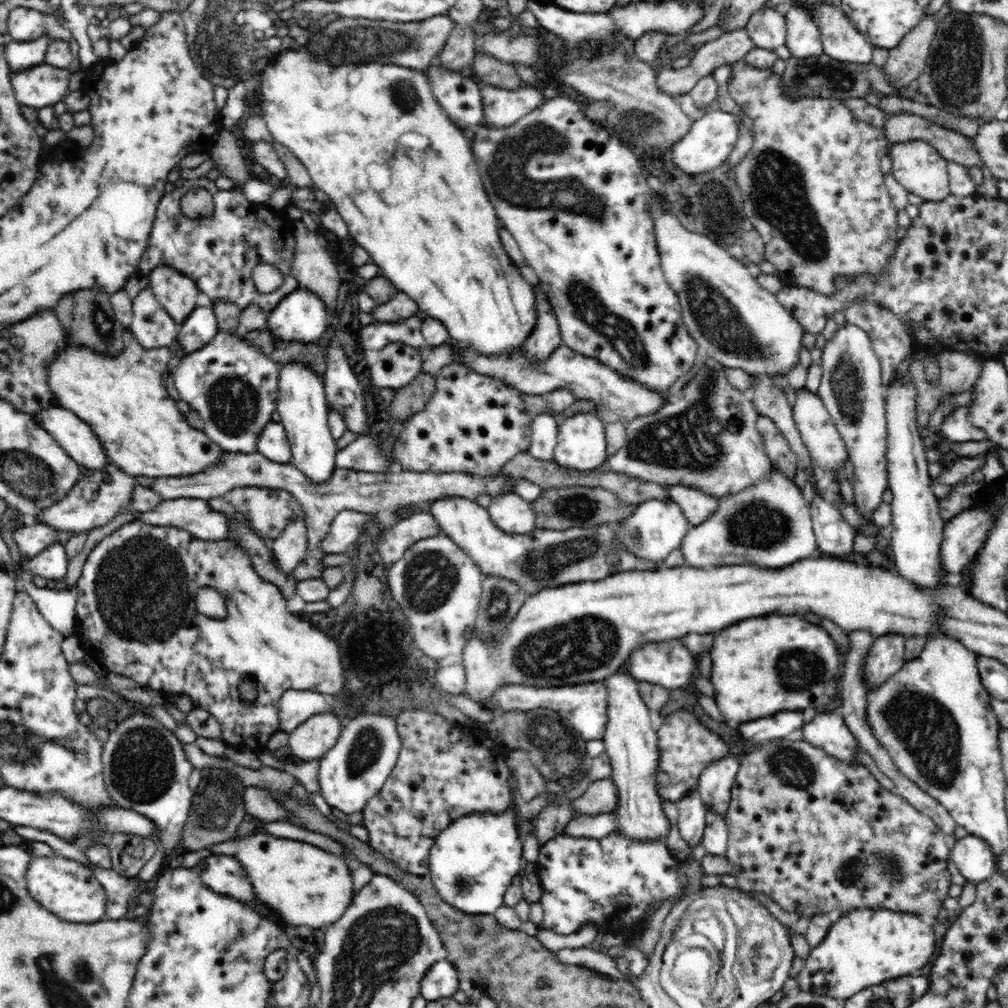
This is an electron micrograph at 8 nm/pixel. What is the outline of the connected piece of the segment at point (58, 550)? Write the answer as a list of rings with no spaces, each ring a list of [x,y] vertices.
[[[56,542],[29,558],[28,566],[32,573],[47,580],[62,580],[67,574],[68,558],[64,545]]]

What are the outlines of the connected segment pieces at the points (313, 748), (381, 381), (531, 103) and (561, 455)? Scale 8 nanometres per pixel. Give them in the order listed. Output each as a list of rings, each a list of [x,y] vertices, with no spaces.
[[[320,713],[300,724],[288,736],[292,756],[302,760],[319,760],[331,750],[340,738],[343,721],[333,713]]]
[[[396,341],[381,348],[378,354],[378,359],[369,368],[374,386],[398,390],[421,373],[423,360],[417,348]]]
[[[480,84],[482,107],[486,125],[496,128],[512,126],[546,100],[542,97],[542,88],[531,86],[516,88],[513,91],[492,85]]]
[[[595,412],[559,420],[553,460],[574,471],[599,468],[607,458],[604,422]]]

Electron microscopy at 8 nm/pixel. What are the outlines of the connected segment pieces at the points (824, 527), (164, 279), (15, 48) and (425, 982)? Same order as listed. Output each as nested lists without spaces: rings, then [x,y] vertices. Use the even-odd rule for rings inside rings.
[[[815,493],[809,508],[819,553],[844,557],[851,555],[856,532],[838,507]]]
[[[168,265],[153,269],[148,278],[150,280],[148,288],[156,296],[157,302],[177,324],[182,325],[197,307],[199,289],[195,281]]]
[[[46,32],[36,40],[26,42],[12,40],[3,48],[11,72],[22,72],[45,63],[46,51],[51,42],[52,39]]]
[[[446,959],[439,960],[428,968],[420,982],[420,994],[427,1001],[452,998],[458,992],[457,967]]]

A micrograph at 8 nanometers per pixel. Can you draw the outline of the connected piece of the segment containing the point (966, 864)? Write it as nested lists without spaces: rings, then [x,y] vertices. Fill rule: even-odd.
[[[969,834],[956,840],[951,848],[952,862],[967,883],[978,885],[995,872],[995,856],[979,836]]]

